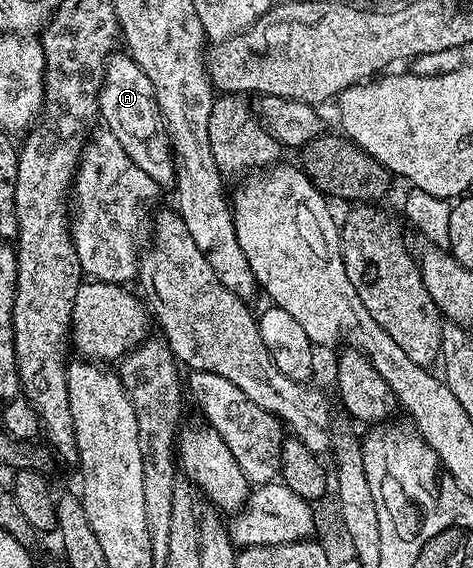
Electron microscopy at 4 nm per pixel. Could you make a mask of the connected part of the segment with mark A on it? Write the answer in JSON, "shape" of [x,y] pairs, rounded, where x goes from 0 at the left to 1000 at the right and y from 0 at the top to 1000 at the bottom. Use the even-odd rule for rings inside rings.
{"shape":[[[249,92],[226,107],[216,125],[216,158],[207,165],[207,199],[222,227],[254,246],[254,261],[279,275],[279,289],[321,310],[338,331],[368,326],[368,269],[351,222],[342,217],[342,199],[326,174],[321,141],[304,134],[296,113],[273,93]]]}

